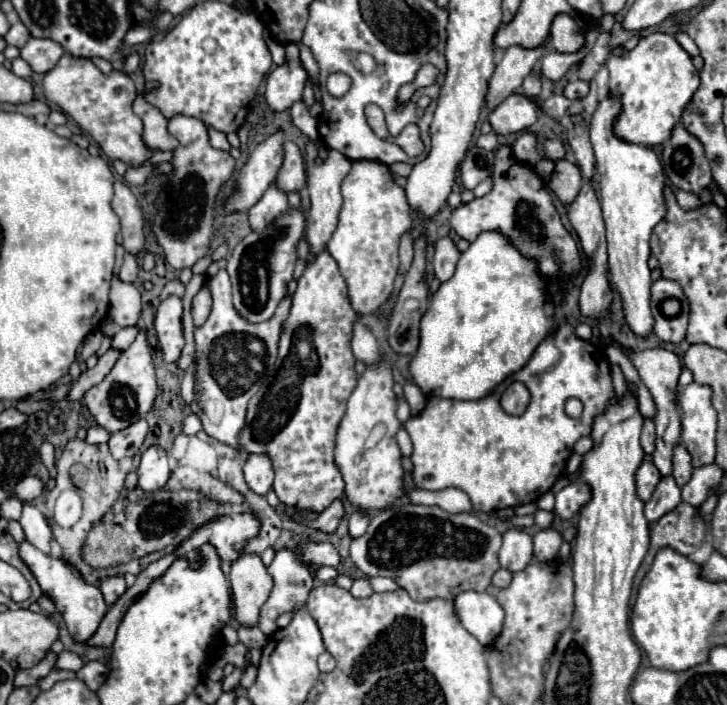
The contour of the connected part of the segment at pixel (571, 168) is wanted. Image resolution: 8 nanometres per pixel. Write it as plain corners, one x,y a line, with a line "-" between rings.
557,160
555,162
555,172
549,180
549,188
557,194
557,198
567,206
571,204
579,190
581,190
581,172
575,164
567,162
567,160

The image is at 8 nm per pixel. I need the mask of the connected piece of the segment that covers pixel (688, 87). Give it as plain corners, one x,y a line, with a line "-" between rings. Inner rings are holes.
649,34
639,40
631,52
613,48
609,62
609,92
619,96
621,112
615,118
613,134
631,144
657,146
663,144
673,126
681,120
685,104
699,88
699,72
693,68
691,56
669,34

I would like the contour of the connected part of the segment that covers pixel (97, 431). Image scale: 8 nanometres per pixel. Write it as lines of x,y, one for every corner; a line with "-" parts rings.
91,426
87,430
87,438
85,440
89,440
89,444
105,444
105,442
109,442
109,436
111,434
103,426

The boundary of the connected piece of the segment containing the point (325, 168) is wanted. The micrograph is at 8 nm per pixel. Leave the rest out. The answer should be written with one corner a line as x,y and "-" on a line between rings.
329,150
329,158
317,166
317,168
307,168
307,188
309,188
309,196
311,196
311,208
307,214
307,224
305,224
305,240
309,244
309,256
307,256
307,264
313,262
317,258
319,252
325,250
325,244
329,242
331,234
337,228
337,216
341,210
341,180
347,176
349,168
351,168
351,160
345,158
341,152
333,152

